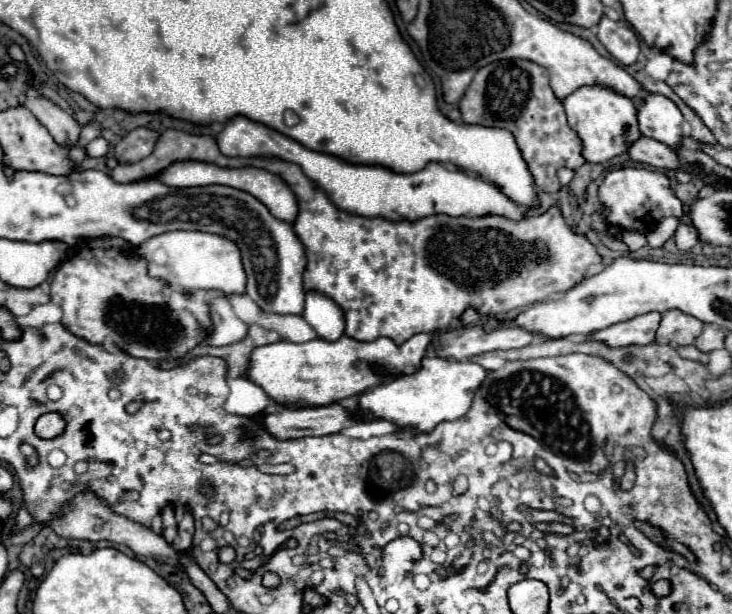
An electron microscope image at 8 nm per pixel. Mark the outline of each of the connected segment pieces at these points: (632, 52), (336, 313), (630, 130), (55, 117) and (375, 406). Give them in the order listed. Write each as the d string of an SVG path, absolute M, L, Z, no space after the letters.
M603 15L597 25L597 37L621 65L631 65L637 61L639 39L627 23L613 23Z
M305 293L303 319L317 331L319 337L325 337L327 341L337 341L337 337L345 333L345 317L341 307L321 293Z
M587 85L579 87L571 95L563 99L565 113L569 127L581 137L583 141L583 157L589 163L603 163L613 159L615 155L627 153L627 147L641 137L641 131L637 127L637 117L635 117L635 103L619 95L617 91L603 87L603 85Z
M35 89L27 95L25 107L49 129L49 133L57 141L57 145L63 145L67 149L77 145L81 127L79 127L79 123L69 113L65 113L59 107L55 107L47 99L41 99Z
M427 355L421 363L421 371L413 375L403 375L393 381L385 381L359 397L357 417L373 415L375 419L387 419L397 423L403 429L417 429L417 431L431 431L441 421L453 421L463 417L473 401L475 391L479 389L481 381L485 381L487 369L483 369L475 361L457 361L447 363L439 357Z

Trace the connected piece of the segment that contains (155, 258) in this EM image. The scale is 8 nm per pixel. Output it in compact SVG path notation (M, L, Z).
M169 231L151 237L149 241L143 241L137 247L137 255L145 257L145 261L149 263L147 273L151 277L161 279L173 287L185 291L209 289L209 291L221 291L225 295L245 293L247 277L243 271L239 247L221 235L201 233L201 231Z

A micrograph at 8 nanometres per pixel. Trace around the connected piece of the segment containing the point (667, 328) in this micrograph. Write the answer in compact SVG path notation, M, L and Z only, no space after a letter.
M677 309L665 311L661 315L661 325L657 329L655 343L667 343L667 345L691 345L695 337L703 331L703 321L685 315Z

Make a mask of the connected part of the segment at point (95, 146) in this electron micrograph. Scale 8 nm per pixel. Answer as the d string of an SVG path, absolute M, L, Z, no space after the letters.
M97 137L87 145L89 157L103 157L103 155L107 155L107 151L109 151L109 143L103 137Z

